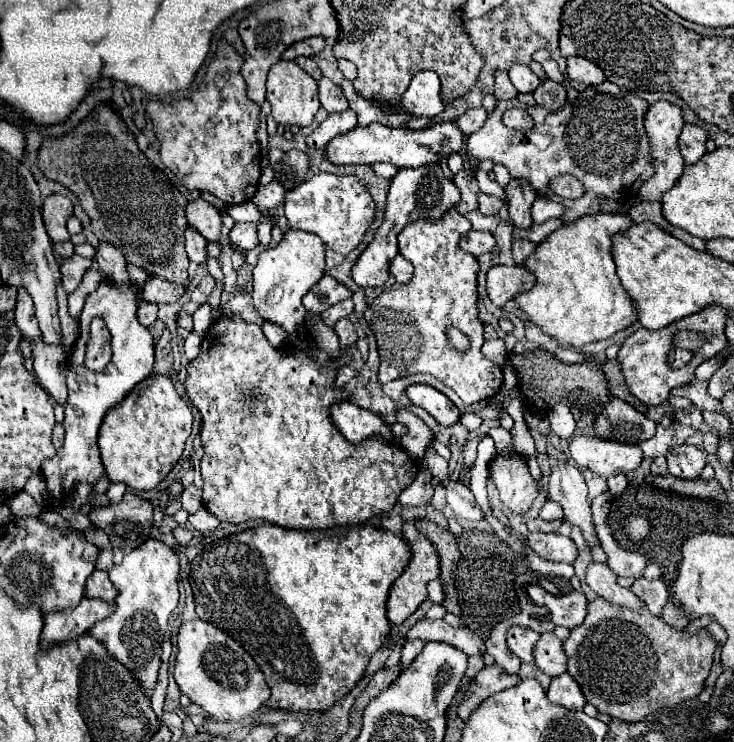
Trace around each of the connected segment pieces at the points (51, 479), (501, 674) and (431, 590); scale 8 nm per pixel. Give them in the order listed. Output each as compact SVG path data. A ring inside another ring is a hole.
M108 278L100 282L100 286L86 296L84 310L80 314L80 336L74 344L72 358L68 362L68 404L64 406L66 418L64 418L64 446L58 450L58 454L42 464L42 472L48 484L48 492L54 502L66 500L70 488L76 482L88 482L96 484L98 478L104 474L104 466L98 452L98 426L102 424L104 414L108 408L116 406L118 400L122 400L140 380L148 378L152 374L154 366L154 344L152 334L148 328L144 328L138 322L138 302L140 302L140 288L132 282L118 284ZM98 316L106 322L110 334L112 334L112 350L114 356L108 362L108 366L102 372L92 372L84 366L84 348L88 344L90 336L90 320Z
M493 664L482 668L476 678L470 682L470 688L462 700L462 704L458 706L458 716L466 722L470 718L470 712L474 708L478 708L488 696L498 694L506 688L516 686L516 682L520 682L520 678L516 674L506 674L500 666Z
M432 580L432 582L428 584L428 598L430 598L434 604L442 604L442 602L444 602L444 590L442 590L440 580Z

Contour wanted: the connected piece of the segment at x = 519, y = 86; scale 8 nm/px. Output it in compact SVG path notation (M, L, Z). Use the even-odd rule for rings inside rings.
M516 62L510 66L508 74L510 74L510 80L518 92L534 92L540 84L540 78L528 68L528 64Z

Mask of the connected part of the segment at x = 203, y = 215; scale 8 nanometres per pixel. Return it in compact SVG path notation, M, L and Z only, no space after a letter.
M198 198L198 200L188 202L186 220L188 220L188 226L198 230L208 242L220 240L220 228L222 228L220 212L206 200Z

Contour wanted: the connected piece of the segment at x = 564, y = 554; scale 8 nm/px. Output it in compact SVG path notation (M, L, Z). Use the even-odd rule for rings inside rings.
M528 532L528 542L536 550L544 550L544 558L554 562L574 562L576 560L576 544L556 532Z

